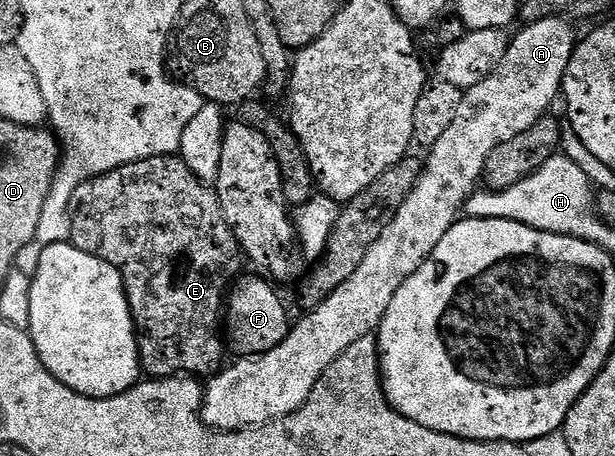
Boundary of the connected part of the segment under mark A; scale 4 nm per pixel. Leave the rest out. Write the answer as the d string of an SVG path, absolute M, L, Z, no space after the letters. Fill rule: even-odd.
M550 16L525 24L521 28L523 31L511 38L510 48L506 50L504 61L500 61L498 68L487 79L480 81L480 85L465 88L460 109L456 109L456 121L452 121L444 137L440 137L440 141L429 148L427 155L430 156L425 156L422 176L416 189L408 193L408 201L404 201L400 213L396 213L372 249L368 249L364 261L360 261L360 269L356 269L356 273L352 273L352 277L348 277L348 281L344 281L344 285L340 285L340 289L336 289L319 307L307 310L306 316L291 326L288 337L284 337L276 349L263 355L239 358L239 363L219 370L205 384L200 414L207 427L215 431L244 431L272 423L275 419L285 419L306 404L316 381L320 381L328 365L344 354L348 345L356 345L360 337L377 332L400 285L404 285L404 281L408 281L408 277L412 277L412 273L424 265L436 245L444 241L444 233L448 233L448 229L452 229L452 225L458 222L466 200L483 178L488 157L492 157L497 147L512 141L512 137L532 129L532 125L539 123L549 112L546 110L553 105L554 98L559 98L568 61L580 42L580 35L574 32L573 26L575 24L565 16Z

